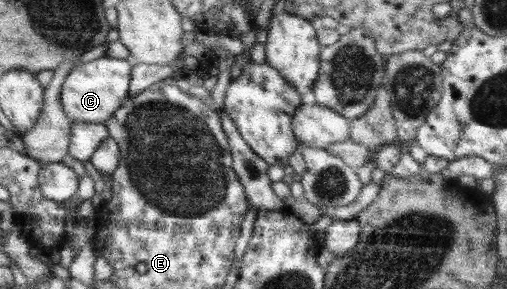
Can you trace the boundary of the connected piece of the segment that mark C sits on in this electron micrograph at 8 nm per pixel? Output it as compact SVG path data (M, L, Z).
M103 56L93 61L75 66L65 77L60 92L61 108L71 123L108 123L112 114L128 98L130 72L133 66L131 59L121 60Z

